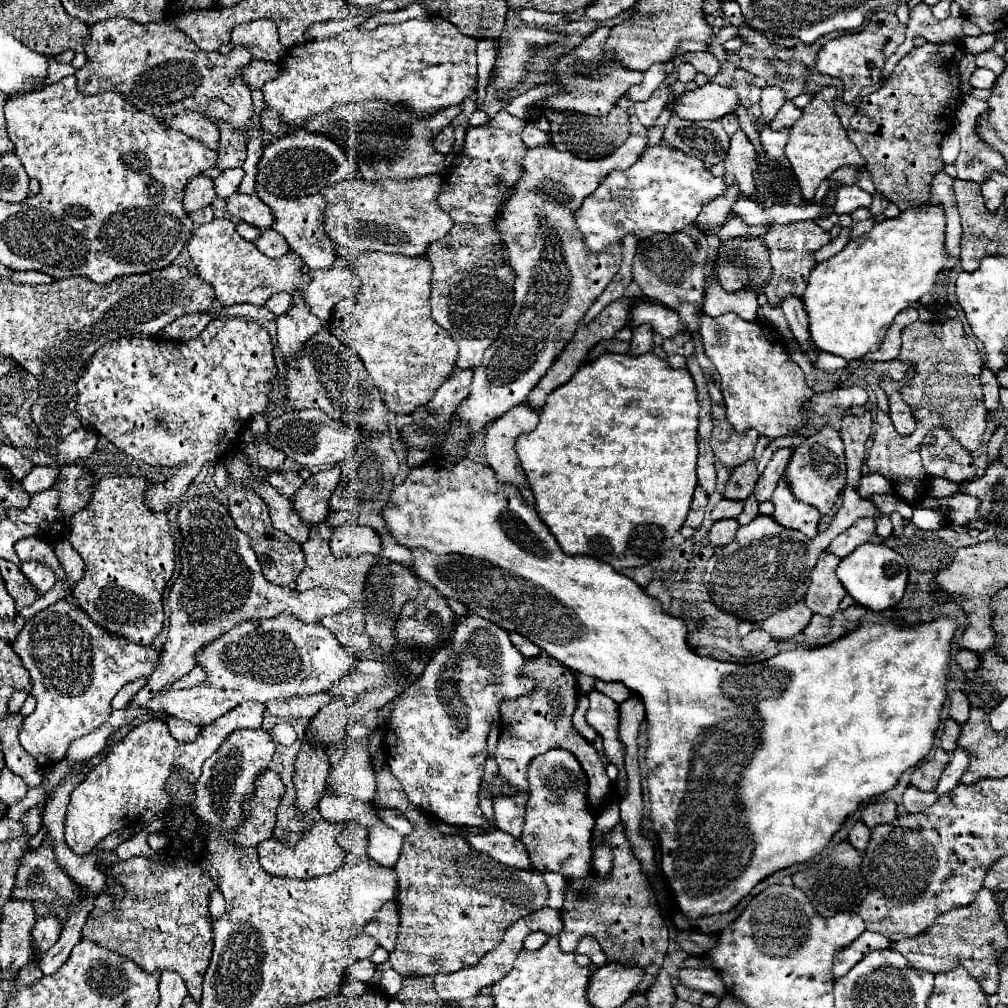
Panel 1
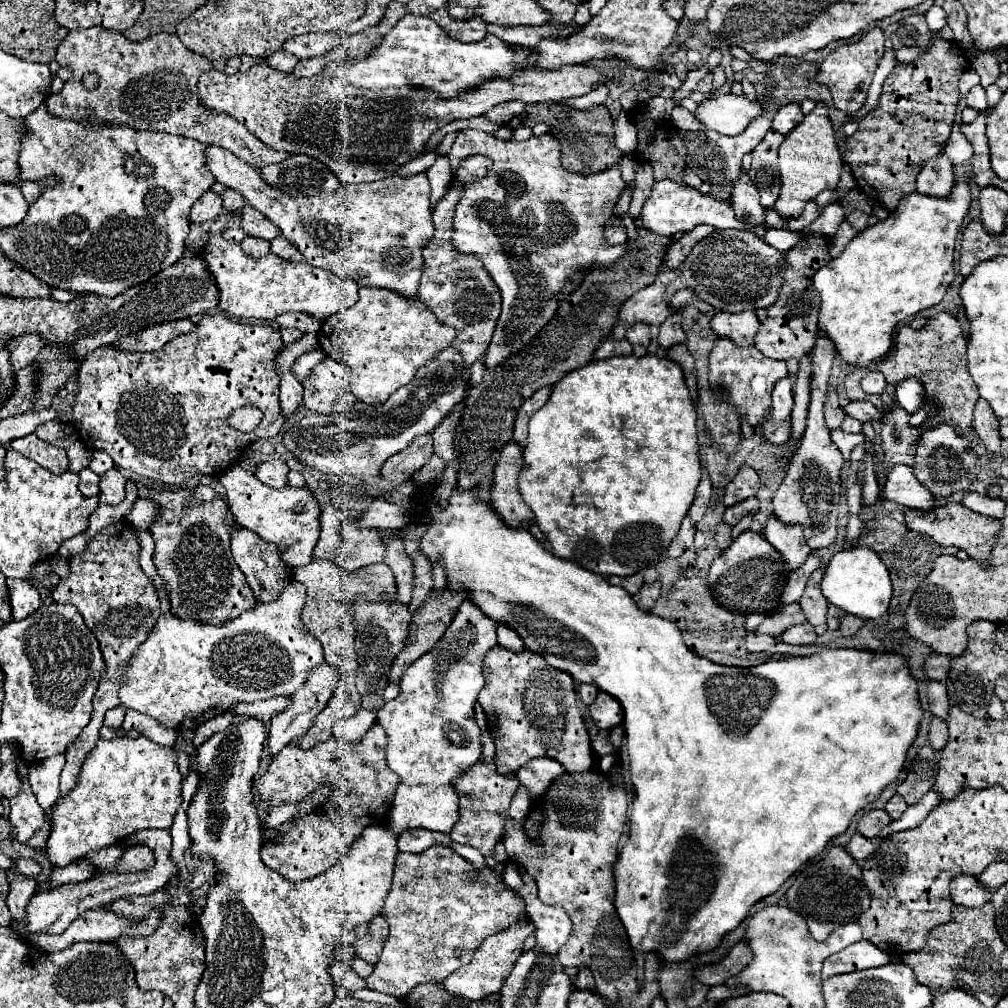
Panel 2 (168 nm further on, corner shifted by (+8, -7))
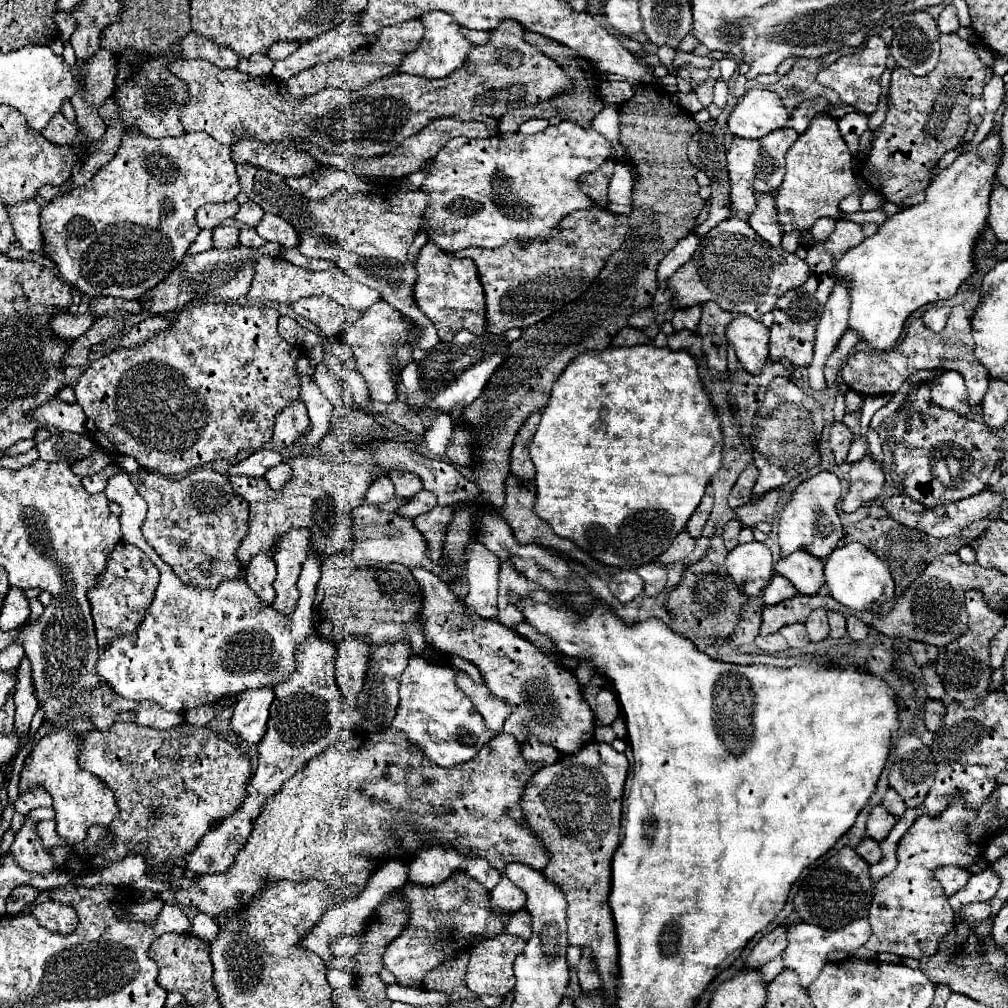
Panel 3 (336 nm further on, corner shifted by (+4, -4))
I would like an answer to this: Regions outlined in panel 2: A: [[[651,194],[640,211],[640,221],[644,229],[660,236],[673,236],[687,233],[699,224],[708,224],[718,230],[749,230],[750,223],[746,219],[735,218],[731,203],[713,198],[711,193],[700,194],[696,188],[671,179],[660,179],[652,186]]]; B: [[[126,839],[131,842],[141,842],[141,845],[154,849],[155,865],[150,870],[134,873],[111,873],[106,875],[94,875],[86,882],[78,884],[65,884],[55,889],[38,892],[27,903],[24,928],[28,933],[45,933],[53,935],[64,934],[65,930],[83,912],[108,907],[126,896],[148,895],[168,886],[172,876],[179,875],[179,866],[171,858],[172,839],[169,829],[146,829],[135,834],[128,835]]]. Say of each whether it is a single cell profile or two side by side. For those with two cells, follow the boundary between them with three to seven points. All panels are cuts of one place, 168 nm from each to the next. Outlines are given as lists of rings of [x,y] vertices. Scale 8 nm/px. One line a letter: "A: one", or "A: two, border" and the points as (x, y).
A: one
B: one

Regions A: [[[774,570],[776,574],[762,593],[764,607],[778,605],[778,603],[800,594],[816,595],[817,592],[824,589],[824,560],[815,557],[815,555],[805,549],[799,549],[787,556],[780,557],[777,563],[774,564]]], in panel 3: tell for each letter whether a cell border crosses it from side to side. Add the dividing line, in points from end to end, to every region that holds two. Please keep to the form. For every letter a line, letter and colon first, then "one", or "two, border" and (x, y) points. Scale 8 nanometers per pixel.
A: two, border (776, 574), (784, 576), (800, 593)

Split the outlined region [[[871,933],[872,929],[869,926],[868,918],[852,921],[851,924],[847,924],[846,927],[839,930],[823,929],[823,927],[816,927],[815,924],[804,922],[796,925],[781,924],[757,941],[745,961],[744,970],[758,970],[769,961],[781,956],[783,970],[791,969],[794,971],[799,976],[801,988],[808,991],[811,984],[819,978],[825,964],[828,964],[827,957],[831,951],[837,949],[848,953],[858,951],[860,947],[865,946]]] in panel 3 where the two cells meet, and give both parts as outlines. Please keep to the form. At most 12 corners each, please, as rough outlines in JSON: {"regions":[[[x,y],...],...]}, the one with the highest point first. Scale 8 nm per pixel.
{"regions":[[[868,918],[839,930],[786,925],[783,970],[808,991],[831,951],[855,952],[872,929]],[[781,924],[757,941],[744,970],[758,970],[787,945]]]}

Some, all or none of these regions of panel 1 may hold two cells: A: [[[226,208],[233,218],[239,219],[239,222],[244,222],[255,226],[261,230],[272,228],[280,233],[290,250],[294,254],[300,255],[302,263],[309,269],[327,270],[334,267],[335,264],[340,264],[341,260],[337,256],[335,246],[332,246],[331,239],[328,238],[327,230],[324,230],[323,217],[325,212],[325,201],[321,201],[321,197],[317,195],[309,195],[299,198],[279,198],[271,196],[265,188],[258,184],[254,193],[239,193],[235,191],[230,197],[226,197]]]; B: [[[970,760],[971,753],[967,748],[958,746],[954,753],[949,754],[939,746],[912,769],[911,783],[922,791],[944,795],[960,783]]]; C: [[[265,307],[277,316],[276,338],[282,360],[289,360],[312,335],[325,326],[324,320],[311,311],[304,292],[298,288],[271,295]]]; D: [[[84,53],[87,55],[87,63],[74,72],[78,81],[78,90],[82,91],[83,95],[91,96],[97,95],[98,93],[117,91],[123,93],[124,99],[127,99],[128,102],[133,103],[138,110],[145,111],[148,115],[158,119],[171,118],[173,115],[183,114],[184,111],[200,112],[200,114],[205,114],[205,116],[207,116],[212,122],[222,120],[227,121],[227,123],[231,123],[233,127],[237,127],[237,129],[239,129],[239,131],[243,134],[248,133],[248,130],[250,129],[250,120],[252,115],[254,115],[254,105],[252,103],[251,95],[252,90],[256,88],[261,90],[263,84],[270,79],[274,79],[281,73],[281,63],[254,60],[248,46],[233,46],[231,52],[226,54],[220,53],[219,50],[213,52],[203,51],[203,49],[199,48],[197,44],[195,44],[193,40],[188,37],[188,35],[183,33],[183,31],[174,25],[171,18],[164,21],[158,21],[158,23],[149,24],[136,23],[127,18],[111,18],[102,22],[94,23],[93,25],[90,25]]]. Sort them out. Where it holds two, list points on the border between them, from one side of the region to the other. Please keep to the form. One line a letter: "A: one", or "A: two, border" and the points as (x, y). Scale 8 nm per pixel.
A: two, border (256, 192), (272, 212), (274, 219), (272, 227)
B: two, border (950, 754), (948, 763), (938, 778), (936, 790)
C: two, border (287, 294), (291, 296), (292, 300), (290, 307), (285, 313), (277, 316)
D: two, border (254, 60), (248, 63), (240, 72), (243, 80), (251, 90)

